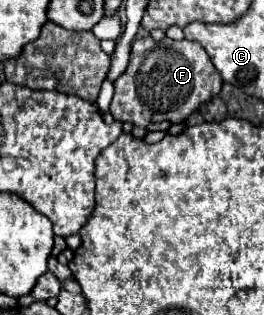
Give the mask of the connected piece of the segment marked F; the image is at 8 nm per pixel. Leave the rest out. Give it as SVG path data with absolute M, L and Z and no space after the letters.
M150 36L136 38L130 52L130 64L126 72L114 82L114 98L110 112L120 122L132 122L134 126L144 126L144 128L164 120L172 124L180 124L192 112L196 112L196 106L200 106L200 102L208 102L208 98L214 98L222 90L222 82L224 80L220 72L214 68L212 60L208 58L206 50L200 44L190 40L172 40L168 36L164 36L160 42L156 42Z

